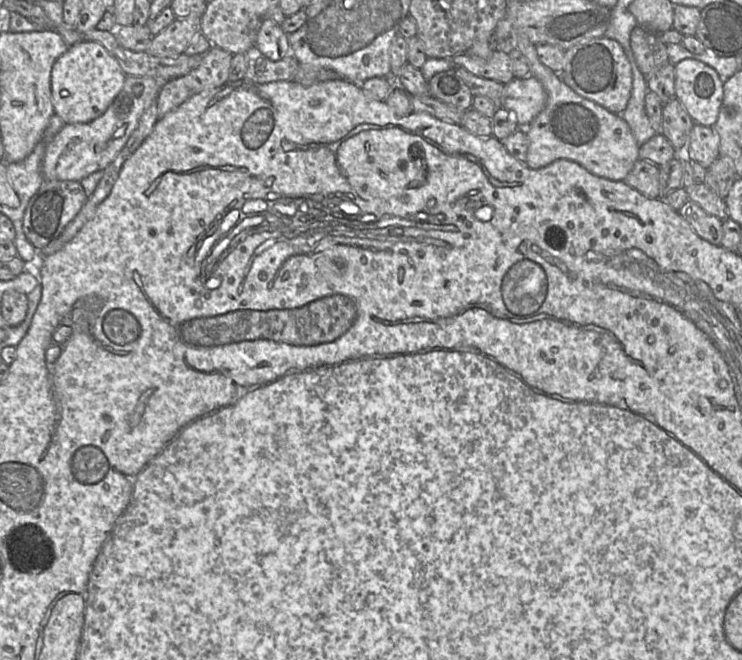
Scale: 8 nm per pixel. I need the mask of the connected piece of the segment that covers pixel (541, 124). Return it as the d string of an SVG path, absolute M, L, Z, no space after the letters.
M513 33L510 37L510 48L519 50L528 60L531 74L543 85L546 94L546 104L543 110L526 129L528 150L526 161L529 168L539 169L558 160L570 160L585 168L590 173L613 181L624 181L639 159L639 147L629 125L616 113L612 113L599 104L582 97L571 89L560 77L539 60L534 45L526 35Z

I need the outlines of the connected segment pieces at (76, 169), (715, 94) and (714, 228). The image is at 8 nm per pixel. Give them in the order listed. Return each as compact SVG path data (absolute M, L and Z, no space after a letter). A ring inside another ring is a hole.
M126 76L122 90L100 117L88 123L65 124L46 143L41 163L45 181L81 181L96 171L104 170L125 146L144 112L153 103L157 103L165 82L167 81L148 76Z
M684 59L675 65L675 95L695 124L713 127L723 102L724 83L707 64Z
M691 200L678 210L678 213L690 224L700 238L713 245L721 245L723 239L723 220L707 213Z

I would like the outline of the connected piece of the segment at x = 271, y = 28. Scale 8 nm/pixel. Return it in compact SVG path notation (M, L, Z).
M266 16L259 29L255 47L271 61L280 61L292 55L288 34Z

